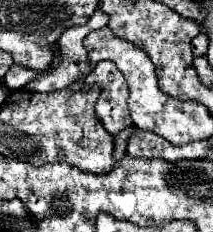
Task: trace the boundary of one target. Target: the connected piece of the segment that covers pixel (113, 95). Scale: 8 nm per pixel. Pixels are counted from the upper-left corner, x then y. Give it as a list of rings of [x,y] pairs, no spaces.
[[[97,63],[97,67],[85,77],[85,83],[101,83],[101,95],[95,103],[95,115],[111,135],[117,135],[119,131],[133,125],[127,111],[129,89],[125,77],[113,63]]]

